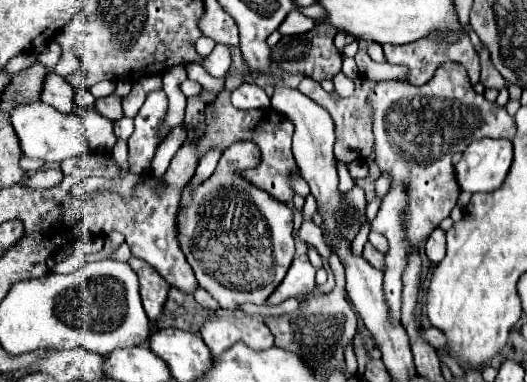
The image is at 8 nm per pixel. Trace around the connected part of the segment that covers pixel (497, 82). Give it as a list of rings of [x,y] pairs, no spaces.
[[[482,47],[480,51],[480,65],[482,65],[482,75],[480,75],[480,83],[486,87],[486,89],[504,89],[508,83],[504,83],[504,77],[492,67],[492,61],[488,57],[488,51]]]

